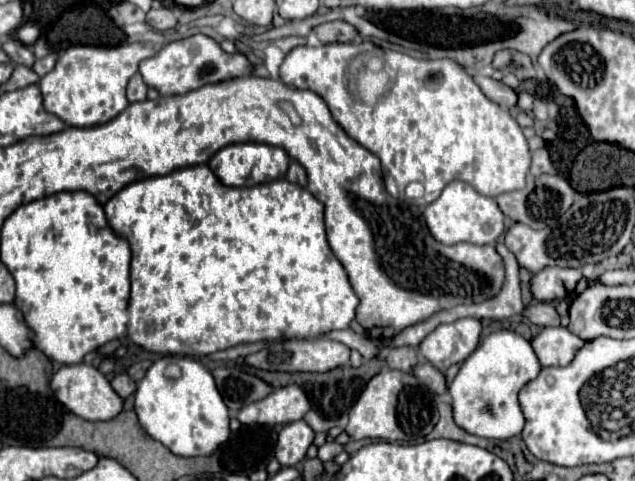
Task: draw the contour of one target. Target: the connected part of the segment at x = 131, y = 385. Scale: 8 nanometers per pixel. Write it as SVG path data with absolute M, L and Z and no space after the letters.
M116 373L116 375L112 377L110 385L112 385L112 389L114 389L120 397L124 397L124 399L136 391L136 383L134 383L126 373Z

